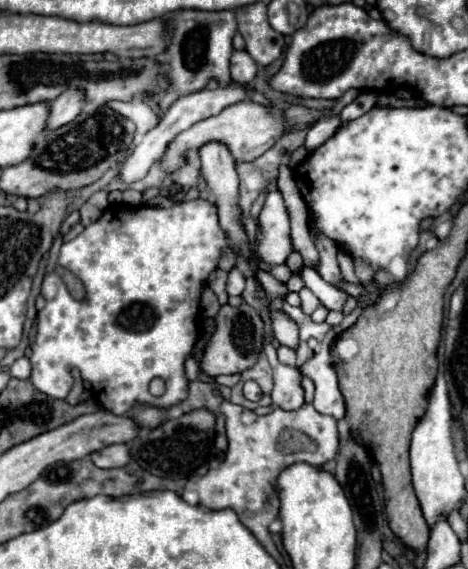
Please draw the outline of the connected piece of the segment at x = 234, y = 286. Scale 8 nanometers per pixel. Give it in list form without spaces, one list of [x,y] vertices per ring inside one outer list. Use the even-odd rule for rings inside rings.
[[[232,268],[232,270],[228,272],[226,292],[228,292],[230,296],[240,296],[240,294],[242,294],[242,290],[244,290],[244,276],[242,276],[236,268]]]

